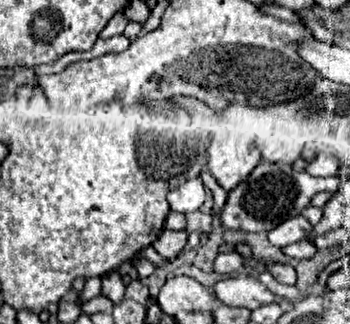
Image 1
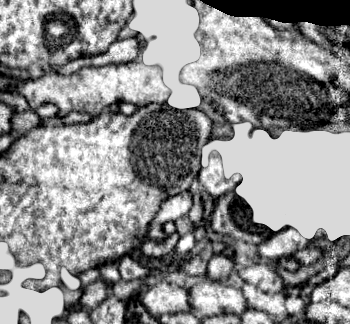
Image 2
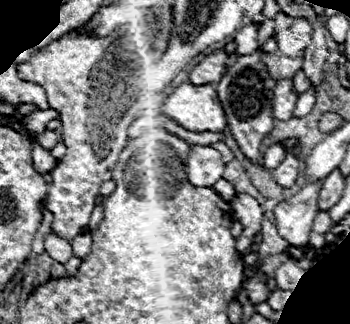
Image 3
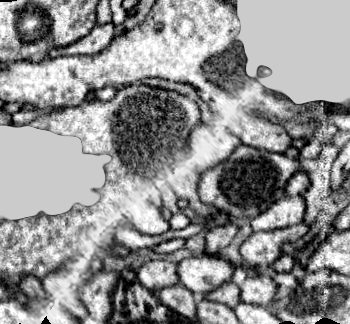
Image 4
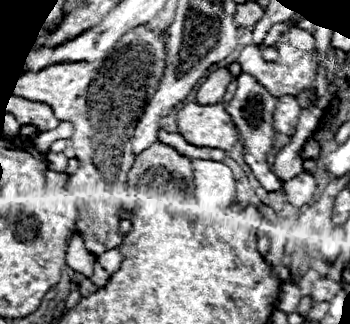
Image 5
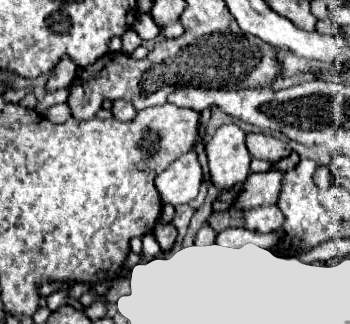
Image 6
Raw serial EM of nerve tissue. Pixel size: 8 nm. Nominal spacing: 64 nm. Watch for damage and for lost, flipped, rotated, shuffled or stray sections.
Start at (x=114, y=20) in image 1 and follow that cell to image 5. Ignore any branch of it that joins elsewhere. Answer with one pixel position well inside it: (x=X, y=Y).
(x=56, y=184)

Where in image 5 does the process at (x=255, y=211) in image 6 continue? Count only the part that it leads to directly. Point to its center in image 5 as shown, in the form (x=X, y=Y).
(x=285, y=117)

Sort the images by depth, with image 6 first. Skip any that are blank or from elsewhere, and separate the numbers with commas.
6, 5, 3, 1, 2, 4

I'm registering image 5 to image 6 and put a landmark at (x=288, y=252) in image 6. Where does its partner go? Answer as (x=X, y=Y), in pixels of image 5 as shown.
(x=319, y=110)

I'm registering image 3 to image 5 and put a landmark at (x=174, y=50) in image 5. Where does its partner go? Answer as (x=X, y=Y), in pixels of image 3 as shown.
(x=171, y=28)

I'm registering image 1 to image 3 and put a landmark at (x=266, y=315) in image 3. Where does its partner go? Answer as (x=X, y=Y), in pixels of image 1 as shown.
(x=85, y=318)

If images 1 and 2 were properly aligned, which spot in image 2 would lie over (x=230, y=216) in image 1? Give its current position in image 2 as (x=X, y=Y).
(x=218, y=224)

